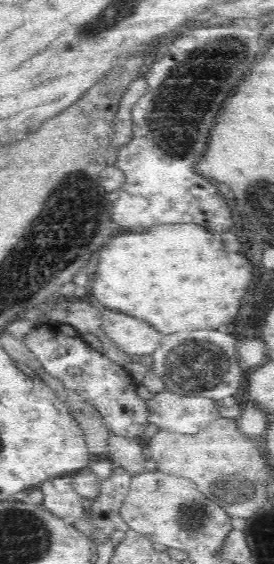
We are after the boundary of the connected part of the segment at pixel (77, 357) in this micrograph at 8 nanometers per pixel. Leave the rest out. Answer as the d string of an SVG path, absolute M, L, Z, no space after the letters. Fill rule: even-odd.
M63 321L57 322L55 326L33 328L24 337L23 342L35 355L41 368L58 378L69 390L75 391L101 413L111 434L132 439L137 436L144 437L145 427L150 424L146 400L137 395L138 386L122 365L117 366L104 354L98 354L83 341L77 330ZM109 362L111 362L111 374L109 374ZM69 368L76 368L77 372L69 372Z

